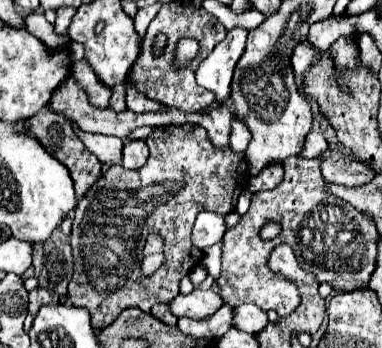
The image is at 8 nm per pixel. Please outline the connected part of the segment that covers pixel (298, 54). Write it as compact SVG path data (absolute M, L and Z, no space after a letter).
M302 43L302 45L296 45L294 51L292 51L292 71L294 75L302 75L310 69L312 61L316 59L316 49L312 49L308 43Z

